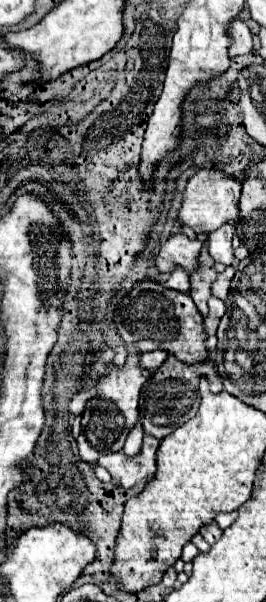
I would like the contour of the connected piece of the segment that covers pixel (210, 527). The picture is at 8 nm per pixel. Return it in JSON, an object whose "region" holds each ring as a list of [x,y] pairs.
{"region":[[[211,522],[211,524],[203,524],[199,532],[203,534],[203,538],[205,538],[209,544],[215,544],[215,542],[219,540],[219,536],[221,536],[221,532],[223,532],[223,530],[221,530],[215,522]]]}

